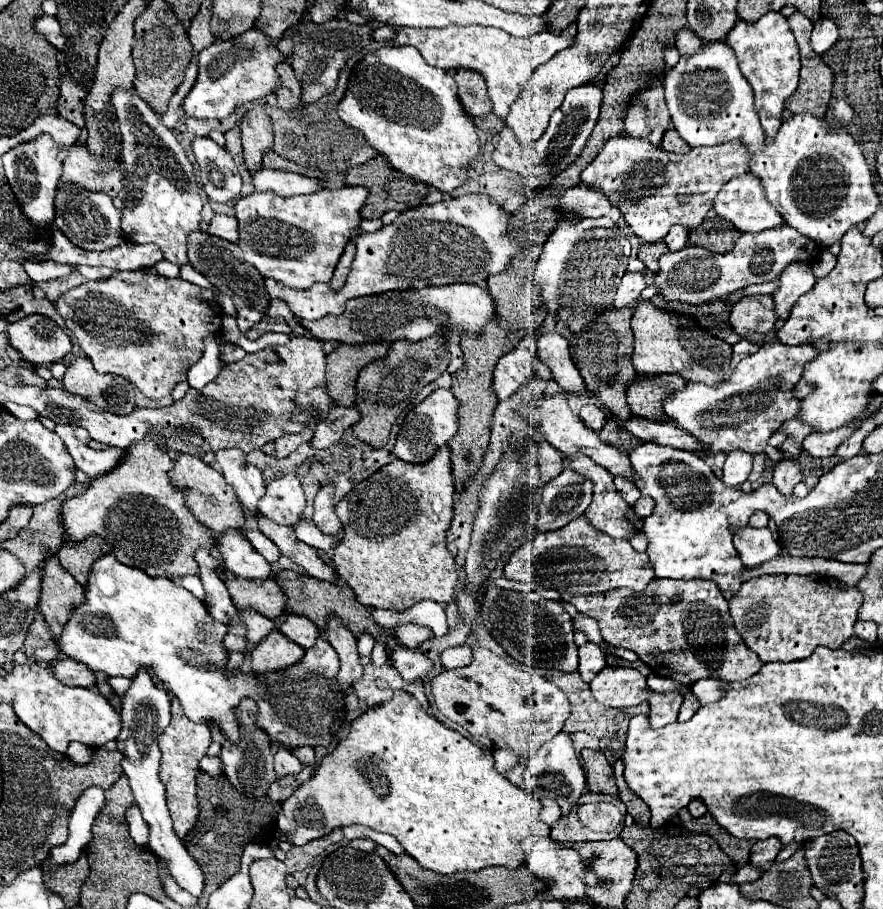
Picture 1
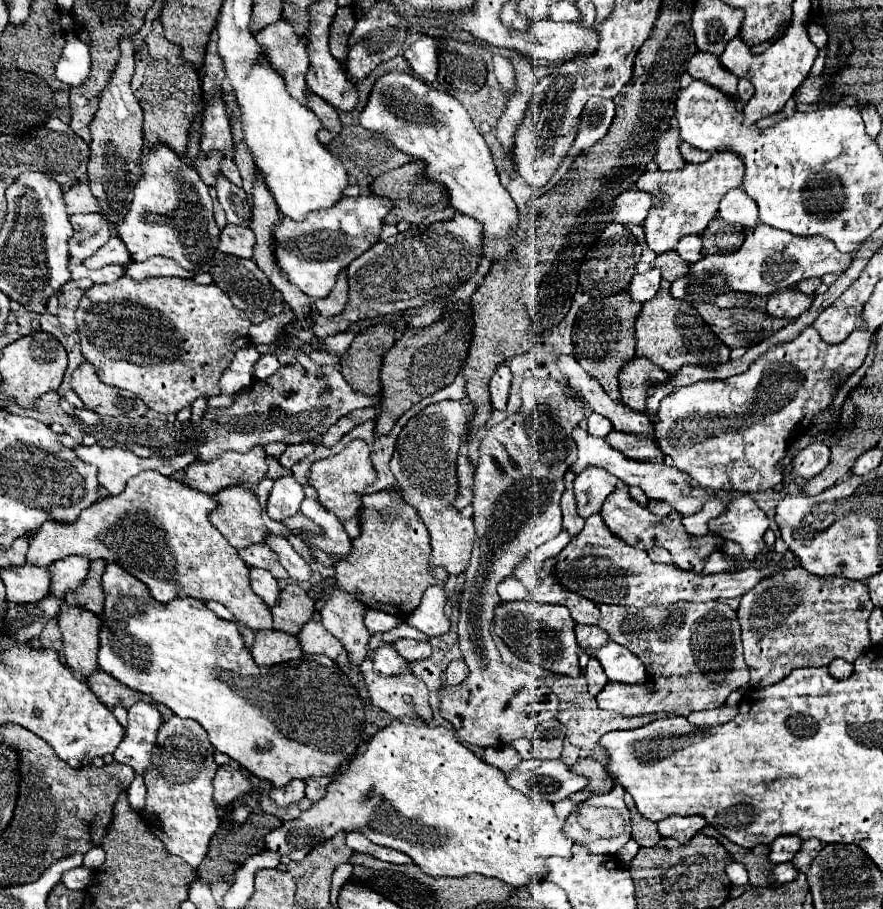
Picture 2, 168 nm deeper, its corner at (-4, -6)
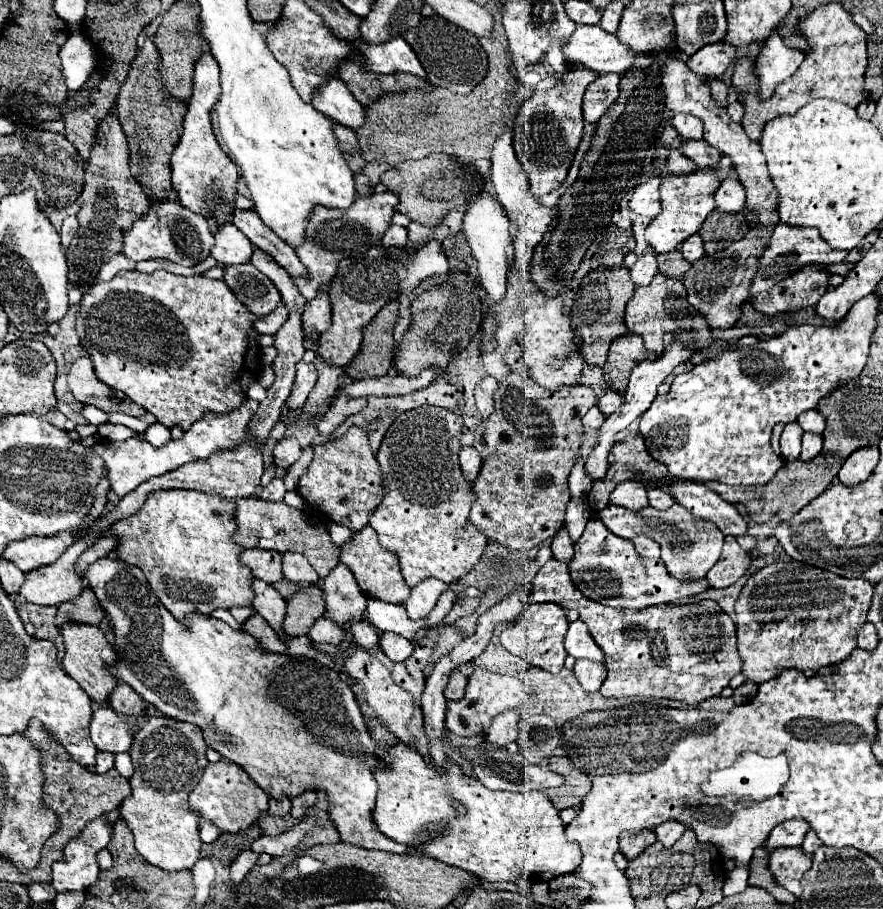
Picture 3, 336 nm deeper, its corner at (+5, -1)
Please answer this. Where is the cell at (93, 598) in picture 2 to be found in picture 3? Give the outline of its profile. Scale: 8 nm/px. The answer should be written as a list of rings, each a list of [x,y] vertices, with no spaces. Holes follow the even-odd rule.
[[[84,589],[84,593],[72,601],[58,607],[56,615],[56,627],[62,627],[64,623],[84,623],[84,625],[100,625],[104,619],[104,611],[92,593],[92,589]]]

